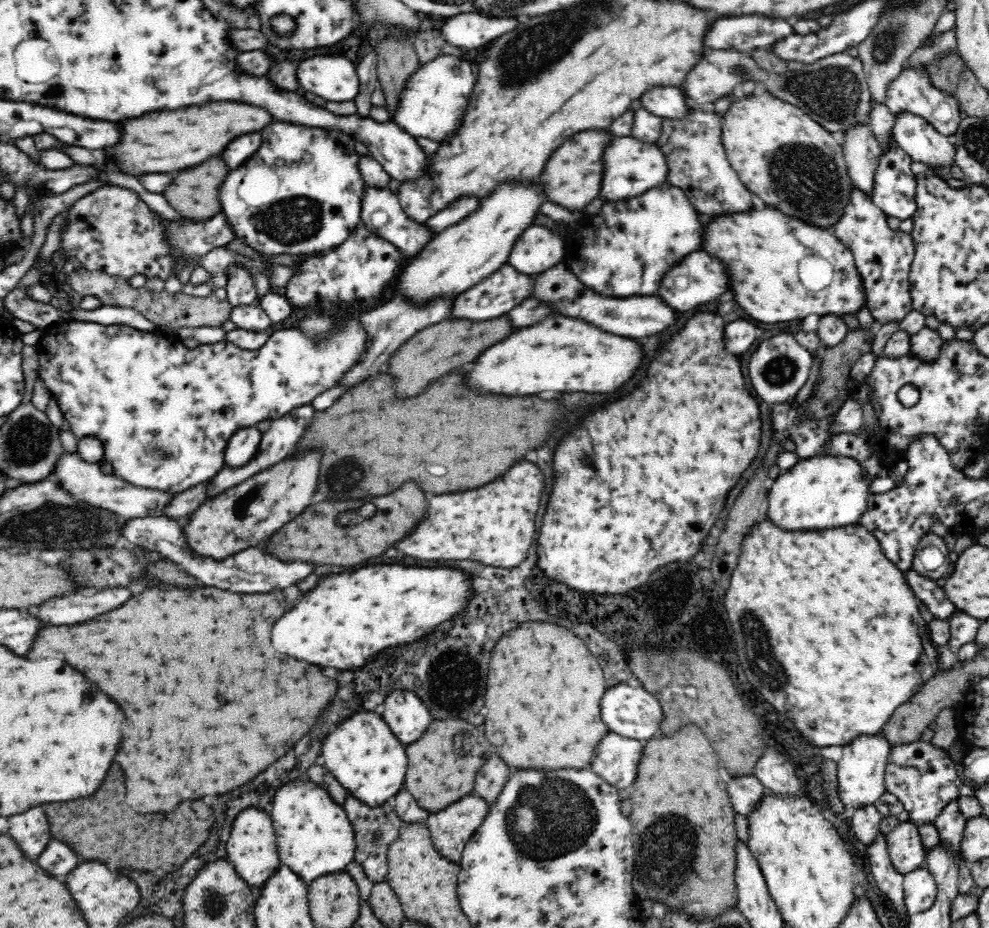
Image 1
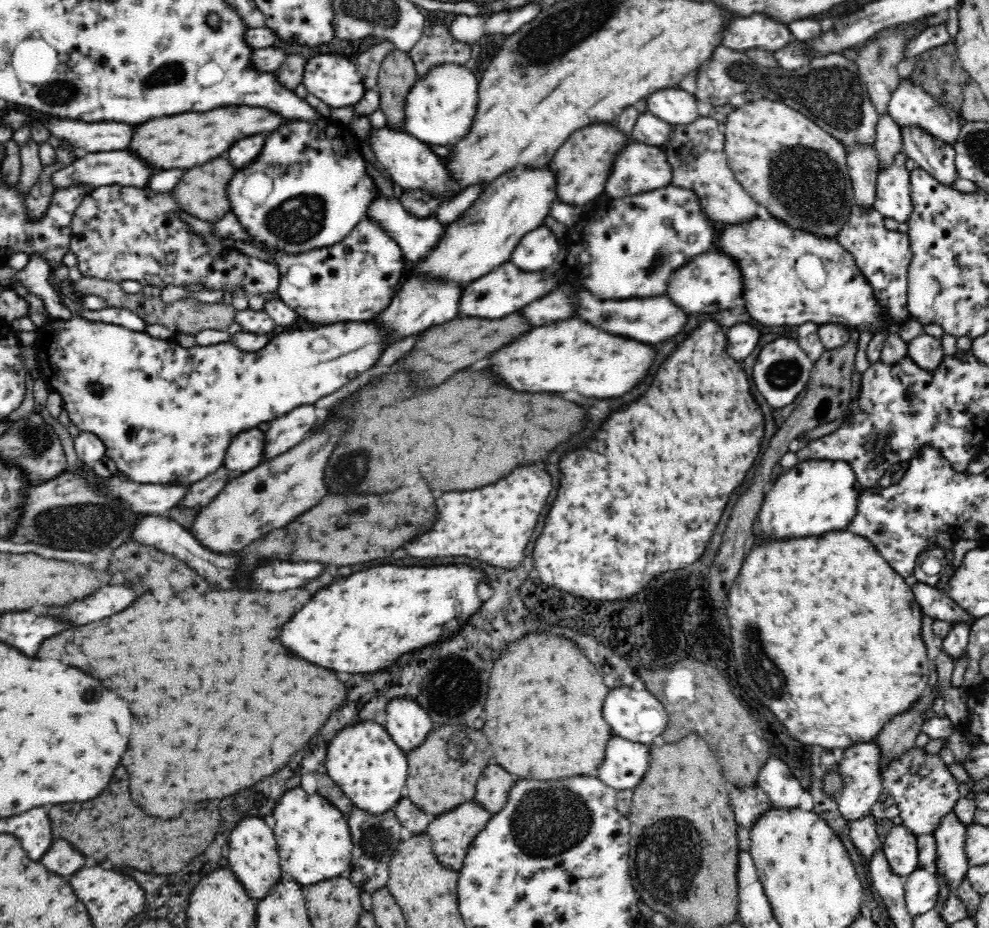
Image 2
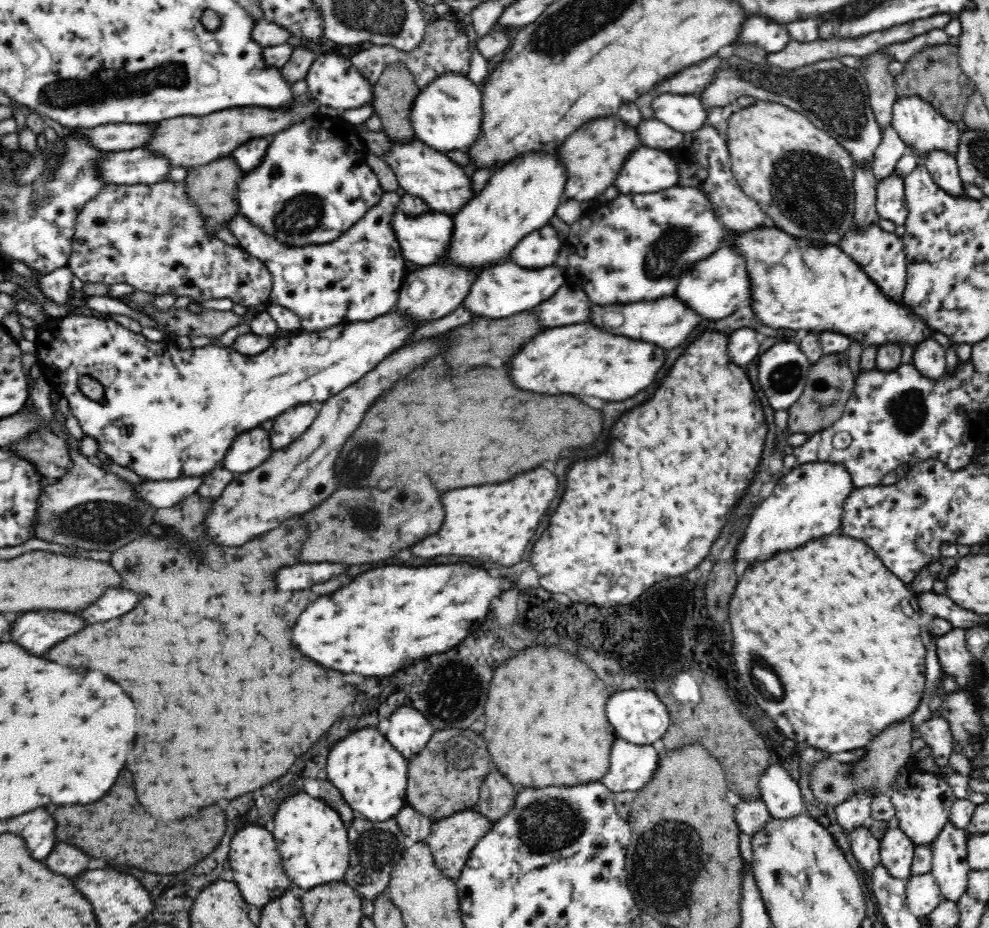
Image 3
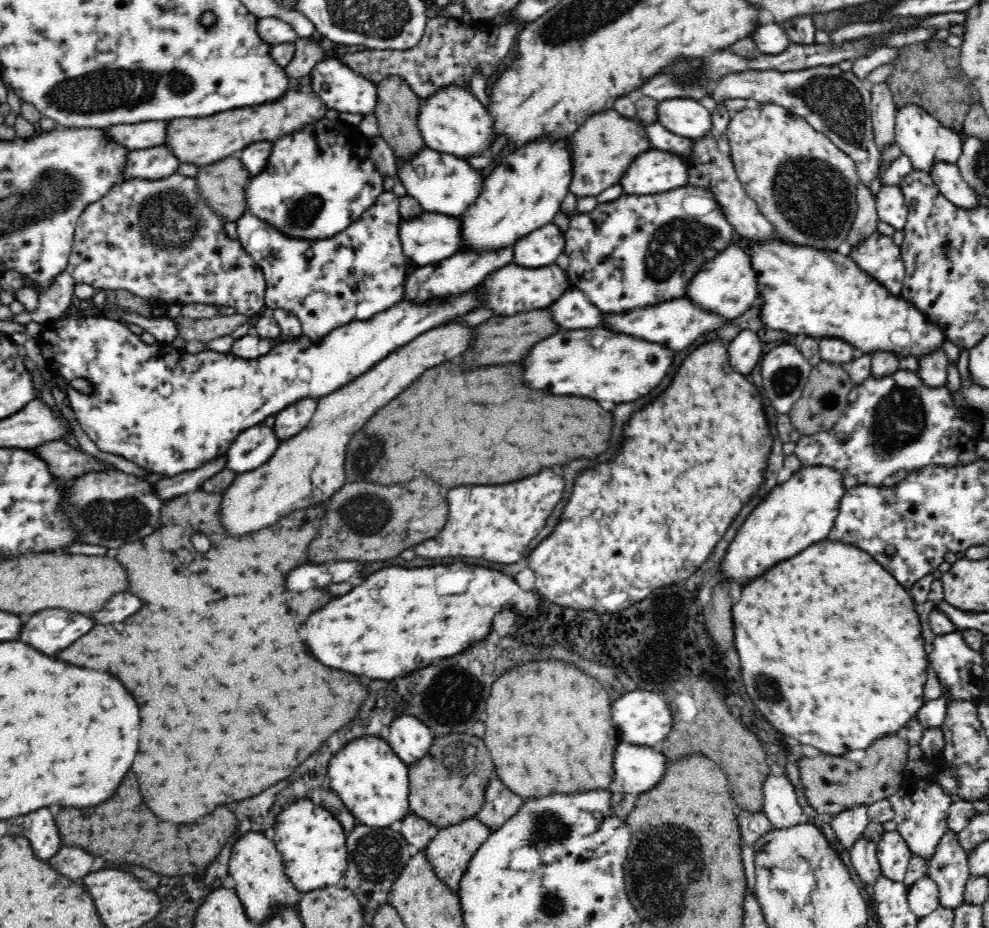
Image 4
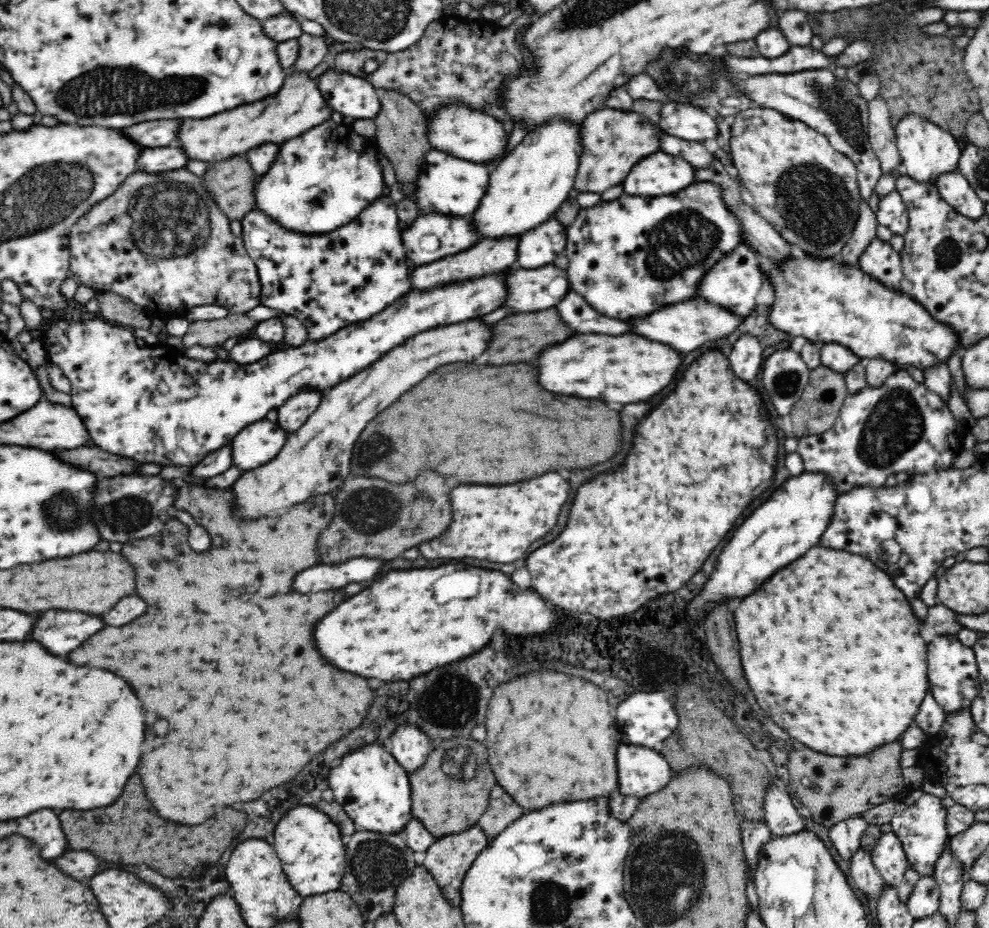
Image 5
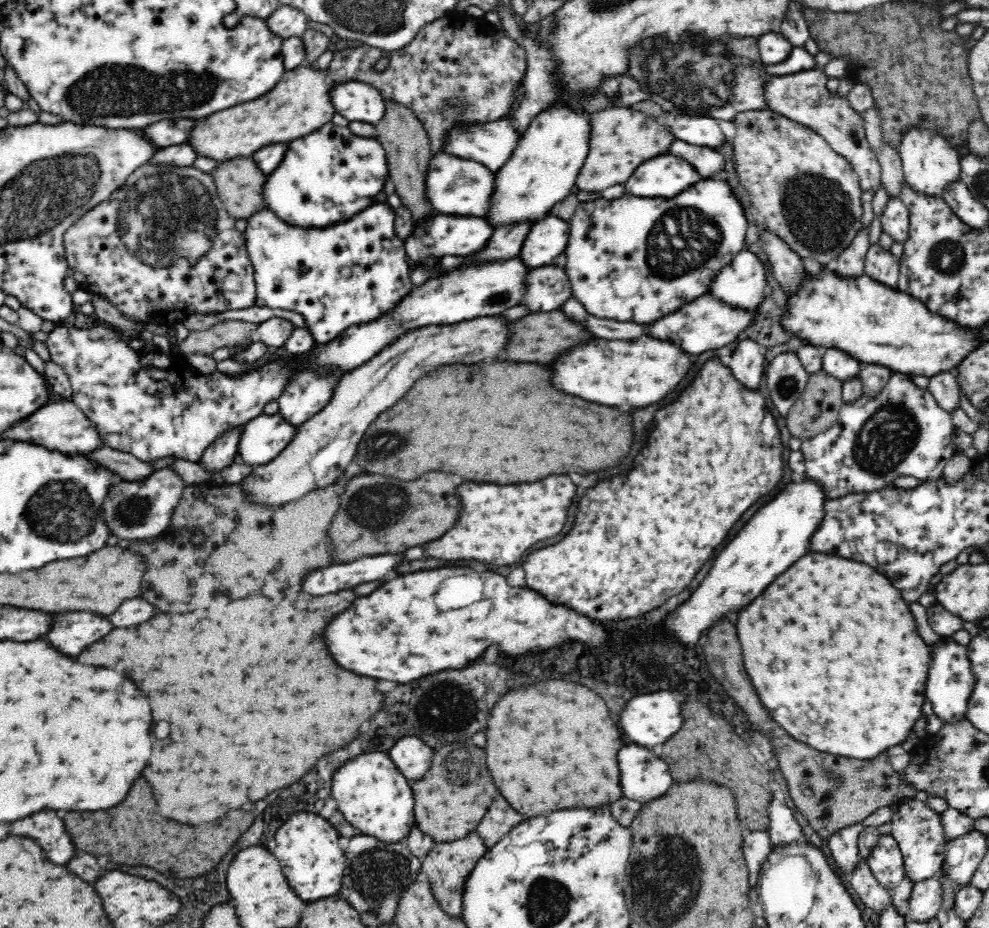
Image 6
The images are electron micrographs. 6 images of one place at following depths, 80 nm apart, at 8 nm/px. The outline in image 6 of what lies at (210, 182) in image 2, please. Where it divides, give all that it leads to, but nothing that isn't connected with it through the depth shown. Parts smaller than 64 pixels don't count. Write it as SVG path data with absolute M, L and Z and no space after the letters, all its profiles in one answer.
M232 158L212 172L220 199L232 218L250 218L267 208L264 186L267 176L252 158Z

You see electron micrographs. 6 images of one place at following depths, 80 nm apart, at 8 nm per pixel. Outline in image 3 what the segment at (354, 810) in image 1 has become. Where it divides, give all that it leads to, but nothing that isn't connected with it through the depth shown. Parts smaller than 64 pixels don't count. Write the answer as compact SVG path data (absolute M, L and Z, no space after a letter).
M356 815L347 829L351 846L350 866L343 880L356 890L362 900L374 902L378 897L385 895L392 871L406 850L406 835L400 830L396 818L384 822L372 822Z

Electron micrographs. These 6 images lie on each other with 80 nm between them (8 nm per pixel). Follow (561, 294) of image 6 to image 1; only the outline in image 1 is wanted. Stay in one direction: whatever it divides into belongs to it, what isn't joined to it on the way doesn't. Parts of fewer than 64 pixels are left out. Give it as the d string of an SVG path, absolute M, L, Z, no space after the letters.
M504 264L496 274L480 280L478 284L472 286L472 290L464 290L462 294L458 294L453 302L453 316L474 321L498 318L498 316L506 314L512 306L518 306L522 300L532 296L534 280L535 278L528 276L528 274L520 274L510 264Z

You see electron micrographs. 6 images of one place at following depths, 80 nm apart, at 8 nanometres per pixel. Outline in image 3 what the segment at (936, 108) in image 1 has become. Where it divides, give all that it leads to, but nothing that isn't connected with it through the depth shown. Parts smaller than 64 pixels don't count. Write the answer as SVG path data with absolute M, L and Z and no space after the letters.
M900 98L893 104L892 127L896 130L898 137L906 145L907 152L916 156L919 164L932 151L946 151L950 157L956 156L958 152L963 127L959 127L943 118L930 103L920 98Z

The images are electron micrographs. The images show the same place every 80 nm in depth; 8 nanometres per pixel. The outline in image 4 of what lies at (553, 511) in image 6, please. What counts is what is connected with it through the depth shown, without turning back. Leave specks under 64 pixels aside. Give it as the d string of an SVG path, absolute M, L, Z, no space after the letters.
M542 470L536 476L502 484L502 486L460 486L448 492L450 518L444 530L414 550L422 558L470 556L490 562L514 564L524 558L524 548L546 526L552 510L564 498L564 480L552 470Z

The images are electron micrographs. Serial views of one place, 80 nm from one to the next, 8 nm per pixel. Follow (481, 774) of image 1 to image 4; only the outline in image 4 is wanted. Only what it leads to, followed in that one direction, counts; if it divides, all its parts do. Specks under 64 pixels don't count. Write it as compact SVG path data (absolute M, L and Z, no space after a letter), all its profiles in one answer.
M492 780L486 788L486 804L483 805L476 817L494 832L520 810L522 798L512 794L500 780Z

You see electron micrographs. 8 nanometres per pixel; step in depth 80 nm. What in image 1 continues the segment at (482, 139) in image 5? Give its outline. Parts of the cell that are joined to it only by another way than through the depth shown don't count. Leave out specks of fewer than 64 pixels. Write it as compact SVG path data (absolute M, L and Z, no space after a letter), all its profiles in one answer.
M440 56L419 68L412 80L408 80L393 122L417 139L430 138L441 143L460 130L476 82L476 72L464 59Z

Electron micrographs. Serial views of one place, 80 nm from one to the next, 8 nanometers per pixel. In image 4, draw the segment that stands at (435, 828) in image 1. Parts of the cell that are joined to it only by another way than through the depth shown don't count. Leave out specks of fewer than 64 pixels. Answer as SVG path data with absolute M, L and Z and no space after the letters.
M472 817L444 827L442 830L438 830L437 835L428 843L428 846L424 849L426 859L430 863L430 867L436 873L436 876L444 885L448 886L448 889L452 893L458 895L459 882L462 875L469 865L472 855L483 845L483 842L487 840L490 834L490 829L484 825L484 823L478 821L477 817Z

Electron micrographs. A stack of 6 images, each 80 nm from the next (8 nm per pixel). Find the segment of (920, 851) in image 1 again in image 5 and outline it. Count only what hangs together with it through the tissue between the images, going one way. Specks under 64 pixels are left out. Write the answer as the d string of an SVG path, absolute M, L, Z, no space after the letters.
M891 832L882 833L875 848L870 852L874 868L878 869L884 884L897 887L902 882L909 864L900 839Z

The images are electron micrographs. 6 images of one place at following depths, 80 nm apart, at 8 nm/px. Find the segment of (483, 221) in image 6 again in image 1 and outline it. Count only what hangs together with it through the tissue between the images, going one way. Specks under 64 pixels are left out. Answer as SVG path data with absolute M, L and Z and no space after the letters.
M377 186L366 188L366 194L362 201L361 222L368 227L368 230L379 234L384 240L397 246L407 259L420 254L433 239L428 225L410 220L410 217L404 212L397 194L393 194L387 188L378 188Z

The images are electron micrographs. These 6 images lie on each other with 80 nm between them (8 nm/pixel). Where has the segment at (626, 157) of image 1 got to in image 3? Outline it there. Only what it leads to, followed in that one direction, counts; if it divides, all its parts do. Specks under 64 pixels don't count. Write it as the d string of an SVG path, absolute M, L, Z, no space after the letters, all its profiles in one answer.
M646 146L628 158L614 182L622 194L652 194L678 184L679 166L675 159L667 151Z

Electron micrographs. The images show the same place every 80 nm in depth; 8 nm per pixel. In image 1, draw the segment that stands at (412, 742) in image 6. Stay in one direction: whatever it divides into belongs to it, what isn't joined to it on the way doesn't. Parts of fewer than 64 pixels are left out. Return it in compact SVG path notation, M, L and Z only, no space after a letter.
M408 690L392 692L386 698L384 708L384 721L404 746L420 738L432 722L432 716L422 700Z

